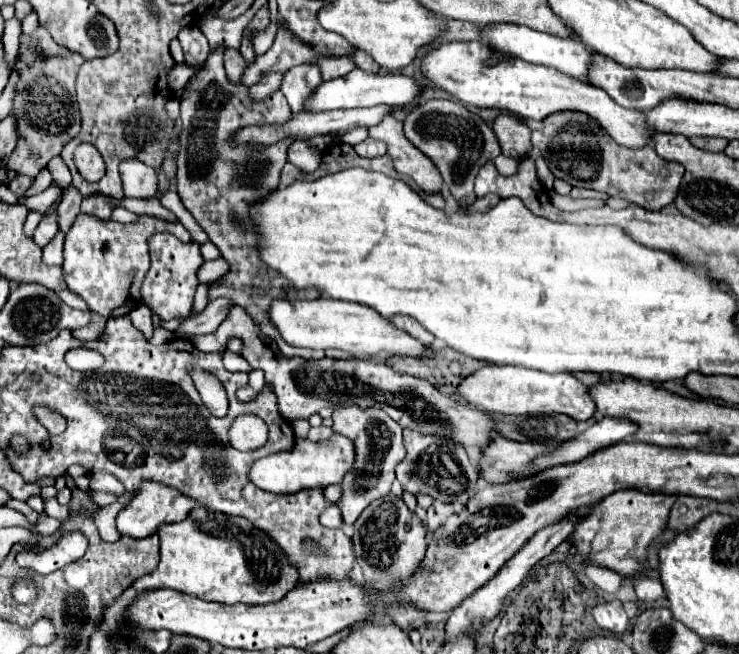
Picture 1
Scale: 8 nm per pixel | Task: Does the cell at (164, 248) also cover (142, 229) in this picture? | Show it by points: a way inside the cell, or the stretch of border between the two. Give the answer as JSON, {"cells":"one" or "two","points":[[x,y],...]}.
{"cells":"two","points":[[142,303],[140,289],[150,268],[148,241],[151,236],[157,233],[169,232],[181,241],[192,241]]}

